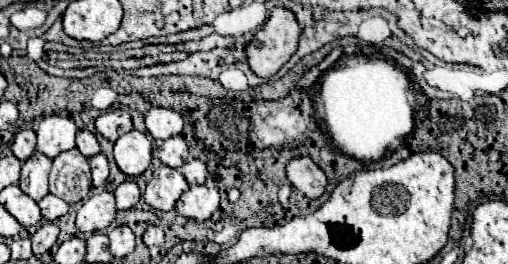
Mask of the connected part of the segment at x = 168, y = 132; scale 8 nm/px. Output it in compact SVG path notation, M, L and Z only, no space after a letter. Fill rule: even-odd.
M151 108L145 116L145 126L155 140L167 140L181 134L183 118L179 112L169 108Z

